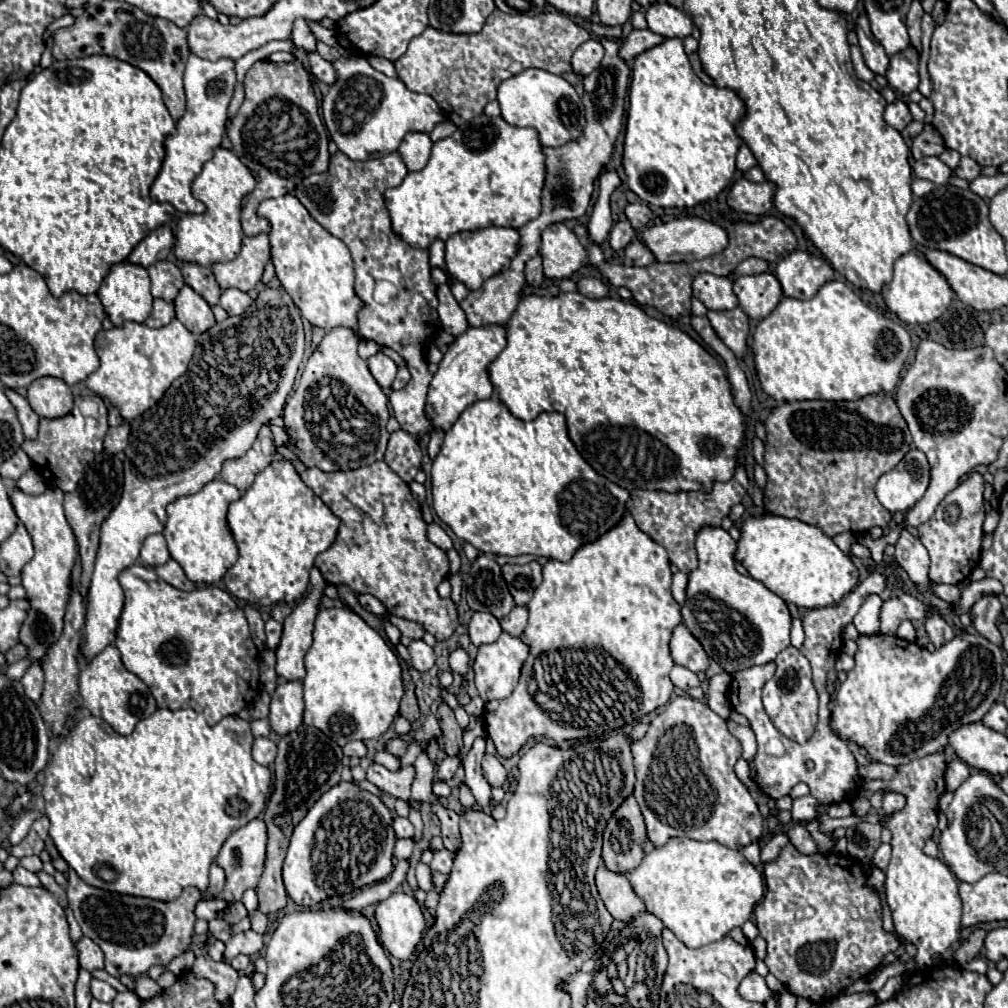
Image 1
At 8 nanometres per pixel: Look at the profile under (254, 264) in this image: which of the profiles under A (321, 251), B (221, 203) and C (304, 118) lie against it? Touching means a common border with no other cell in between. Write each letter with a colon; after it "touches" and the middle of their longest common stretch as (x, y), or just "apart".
A: touches (269, 245)
B: touches (234, 257)
C: touches (256, 235)

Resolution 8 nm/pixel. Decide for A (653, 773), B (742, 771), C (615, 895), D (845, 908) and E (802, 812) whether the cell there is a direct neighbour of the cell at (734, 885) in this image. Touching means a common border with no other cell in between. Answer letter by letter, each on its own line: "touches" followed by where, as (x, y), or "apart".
A: touches (698, 840)
B: apart
C: touches (634, 892)
D: touches (763, 892)
E: apart

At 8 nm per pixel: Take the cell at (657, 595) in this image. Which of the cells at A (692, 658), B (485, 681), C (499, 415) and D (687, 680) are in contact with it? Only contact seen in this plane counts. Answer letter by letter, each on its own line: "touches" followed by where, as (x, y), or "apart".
A: touches (669, 643)
B: touches (519, 674)
C: touches (588, 542)
D: touches (670, 678)

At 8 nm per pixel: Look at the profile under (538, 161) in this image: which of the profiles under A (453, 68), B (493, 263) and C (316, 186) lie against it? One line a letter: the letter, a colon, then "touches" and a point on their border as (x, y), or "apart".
A: touches (473, 118)
B: touches (483, 228)
C: touches (390, 217)

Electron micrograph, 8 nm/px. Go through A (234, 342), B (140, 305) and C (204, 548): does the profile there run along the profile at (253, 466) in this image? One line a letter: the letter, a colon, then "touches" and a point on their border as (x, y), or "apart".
A: touches (246, 451)
B: apart
C: touches (230, 484)

